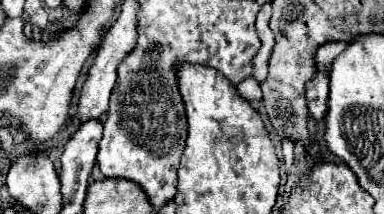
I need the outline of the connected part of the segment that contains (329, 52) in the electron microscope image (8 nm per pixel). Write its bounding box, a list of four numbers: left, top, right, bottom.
[314,42,346,72]

